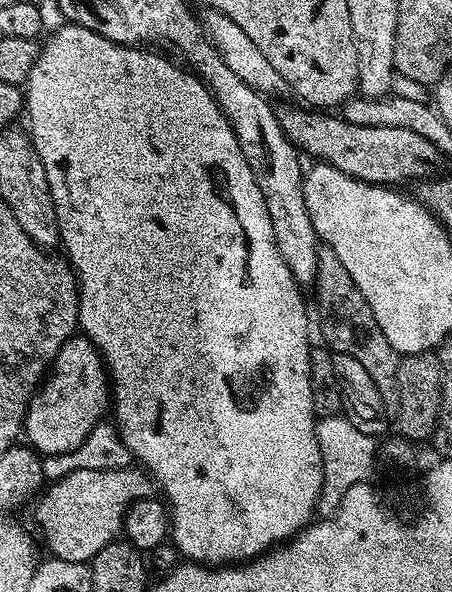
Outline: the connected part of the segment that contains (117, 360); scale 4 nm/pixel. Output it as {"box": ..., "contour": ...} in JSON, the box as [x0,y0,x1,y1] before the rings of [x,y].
{"box":[24,23,324,567],"contour":[[[65,23],[65,24],[62,24],[62,26],[63,26],[63,27],[62,27],[62,29],[57,29],[57,30],[55,30],[55,31],[54,31],[54,33],[53,33],[53,38],[51,38],[51,39],[50,39],[50,41],[49,41],[49,42],[47,42],[47,43],[46,43],[46,45],[45,45],[45,46],[43,46],[43,47],[42,47],[42,49],[41,49],[41,46],[40,46],[40,49],[39,49],[39,52],[38,52],[38,53],[37,53],[37,54],[36,54],[36,57],[35,57],[35,60],[34,60],[34,62],[33,62],[33,66],[32,66],[32,67],[30,67],[30,71],[29,71],[29,77],[28,77],[28,80],[27,80],[27,92],[26,92],[26,93],[25,93],[25,94],[24,94],[24,112],[25,112],[25,113],[26,113],[26,114],[28,114],[28,113],[30,113],[30,117],[29,117],[29,126],[27,126],[27,132],[28,132],[28,134],[29,134],[29,136],[30,136],[30,137],[31,137],[31,138],[32,138],[32,141],[33,141],[33,147],[34,147],[34,149],[35,149],[35,151],[36,151],[36,152],[37,152],[37,153],[38,153],[38,157],[39,157],[39,159],[40,159],[40,160],[41,160],[41,162],[42,162],[42,163],[43,163],[43,167],[45,167],[45,168],[46,168],[46,177],[47,177],[47,183],[48,183],[48,184],[49,184],[49,185],[51,185],[51,187],[50,187],[50,193],[51,193],[51,199],[53,199],[53,200],[54,200],[54,207],[55,207],[55,215],[56,215],[56,216],[57,216],[57,219],[58,219],[58,231],[59,231],[59,233],[60,233],[60,244],[61,244],[61,245],[62,245],[62,246],[64,246],[64,245],[65,245],[65,249],[66,249],[66,251],[67,251],[67,252],[69,252],[69,257],[68,257],[68,256],[67,256],[67,261],[68,261],[68,264],[69,264],[69,265],[70,265],[70,266],[71,266],[71,268],[72,268],[72,270],[73,270],[73,272],[74,272],[74,274],[75,274],[75,276],[76,276],[76,278],[77,278],[77,291],[78,291],[78,294],[79,294],[79,300],[78,300],[78,303],[77,303],[77,319],[78,319],[78,322],[79,322],[79,329],[80,329],[80,332],[81,332],[81,333],[82,333],[82,334],[84,334],[84,336],[86,336],[86,337],[88,337],[88,338],[89,338],[89,341],[90,341],[90,343],[91,343],[91,344],[93,344],[93,346],[95,346],[95,347],[96,347],[96,348],[97,348],[97,352],[98,352],[98,353],[100,353],[100,355],[101,355],[101,360],[102,360],[102,362],[103,362],[103,364],[104,364],[104,366],[105,366],[105,368],[106,368],[106,370],[107,370],[107,380],[108,380],[108,382],[109,382],[109,384],[110,384],[110,386],[111,386],[111,417],[112,417],[112,413],[113,413],[113,417],[114,417],[114,418],[113,418],[113,417],[112,417],[112,420],[113,420],[113,421],[114,421],[114,422],[115,422],[115,426],[116,426],[116,430],[117,430],[117,432],[118,432],[118,433],[119,433],[119,434],[120,434],[120,436],[121,436],[121,441],[122,441],[122,443],[123,443],[123,445],[124,445],[124,446],[125,446],[125,448],[126,448],[126,450],[129,450],[129,451],[131,451],[131,453],[132,453],[132,451],[133,451],[133,453],[134,453],[134,455],[135,455],[135,456],[137,456],[137,461],[138,461],[138,462],[137,462],[137,461],[136,461],[136,464],[137,464],[137,465],[138,465],[138,466],[140,466],[140,468],[141,468],[141,469],[142,469],[142,470],[144,470],[144,472],[146,472],[146,473],[148,473],[148,474],[149,474],[149,476],[150,476],[150,478],[152,478],[152,480],[153,480],[153,481],[154,481],[154,482],[155,482],[155,485],[156,485],[156,488],[157,488],[157,489],[158,489],[158,490],[160,490],[160,492],[161,492],[161,489],[162,489],[162,491],[163,491],[163,492],[165,492],[165,493],[166,493],[166,495],[167,495],[167,496],[169,496],[169,501],[168,501],[168,500],[167,500],[167,508],[168,508],[168,518],[169,518],[169,520],[170,520],[170,522],[171,522],[171,543],[172,543],[172,541],[173,541],[173,545],[174,545],[174,547],[175,547],[175,548],[177,548],[177,549],[178,549],[178,551],[179,551],[179,552],[181,552],[181,553],[182,553],[182,555],[183,555],[183,556],[185,556],[185,557],[182,557],[182,558],[184,558],[184,560],[185,560],[185,561],[186,561],[186,562],[189,562],[189,563],[196,563],[196,564],[198,564],[198,565],[208,565],[208,566],[210,566],[210,567],[229,567],[229,566],[232,566],[232,565],[233,565],[233,564],[234,564],[234,563],[248,563],[248,562],[250,562],[250,561],[252,561],[252,560],[253,560],[253,558],[254,558],[254,556],[255,556],[255,555],[260,555],[260,554],[262,554],[262,553],[268,553],[268,552],[269,552],[269,550],[270,550],[270,549],[272,549],[272,548],[274,548],[274,547],[276,547],[276,546],[278,546],[278,545],[280,545],[280,544],[282,544],[282,543],[285,543],[285,542],[288,542],[288,541],[289,541],[289,540],[290,540],[290,539],[292,539],[292,538],[294,538],[294,537],[296,537],[296,536],[297,536],[297,534],[298,534],[298,533],[300,533],[300,532],[301,532],[301,530],[302,530],[302,529],[304,529],[304,528],[305,528],[305,526],[306,526],[306,525],[308,525],[308,524],[310,524],[310,522],[312,522],[312,521],[313,521],[313,520],[314,520],[314,517],[315,517],[315,514],[316,514],[316,512],[317,512],[317,501],[318,501],[318,500],[319,500],[319,499],[320,499],[320,489],[321,489],[321,488],[322,488],[322,487],[323,487],[323,485],[324,485],[324,471],[323,471],[323,459],[322,459],[322,458],[321,458],[321,451],[320,451],[320,445],[319,445],[319,443],[318,443],[318,442],[317,442],[317,422],[318,422],[318,418],[317,418],[317,417],[316,417],[316,416],[315,416],[315,414],[314,414],[314,412],[313,412],[313,400],[312,400],[312,399],[311,399],[311,371],[310,371],[310,370],[309,370],[309,354],[310,354],[310,352],[311,352],[311,344],[310,344],[310,345],[309,345],[309,309],[308,309],[308,307],[307,307],[307,306],[305,306],[305,297],[304,297],[304,295],[303,295],[303,294],[301,294],[301,293],[304,293],[304,292],[303,292],[303,289],[302,289],[302,286],[300,286],[300,285],[298,285],[298,284],[297,284],[297,281],[296,281],[296,279],[294,279],[294,278],[293,278],[293,276],[292,276],[292,275],[291,275],[291,271],[290,271],[290,270],[289,270],[289,268],[288,268],[288,267],[287,267],[287,263],[286,263],[286,262],[285,262],[285,260],[284,260],[284,259],[283,259],[283,255],[279,255],[279,247],[278,247],[278,246],[277,246],[277,244],[276,244],[276,243],[275,243],[275,231],[274,231],[274,230],[273,230],[273,228],[272,228],[272,227],[271,227],[271,215],[267,215],[267,203],[266,203],[266,202],[265,202],[265,200],[264,200],[264,199],[263,199],[263,191],[259,191],[259,183],[255,183],[255,175],[251,175],[251,171],[250,171],[250,170],[249,170],[249,164],[248,164],[248,163],[247,163],[247,159],[246,159],[246,158],[245,158],[245,156],[244,156],[244,155],[243,155],[243,151],[242,151],[242,150],[241,150],[241,148],[240,148],[240,147],[239,147],[239,139],[235,139],[235,131],[234,131],[234,130],[233,130],[233,128],[232,128],[232,127],[231,127],[231,123],[230,123],[230,122],[229,122],[229,121],[228,121],[228,119],[227,119],[227,118],[226,118],[226,117],[225,117],[225,116],[224,116],[224,115],[223,115],[223,111],[222,111],[222,110],[221,110],[221,109],[220,109],[220,108],[219,108],[219,106],[218,106],[218,105],[217,105],[217,101],[216,101],[216,99],[214,99],[214,98],[213,98],[213,97],[212,97],[212,95],[210,95],[210,91],[209,91],[209,89],[208,89],[208,88],[207,88],[207,87],[206,87],[206,85],[205,85],[205,82],[204,82],[204,81],[202,81],[202,80],[201,80],[201,78],[200,78],[200,77],[198,77],[198,76],[197,76],[197,74],[196,74],[196,73],[194,73],[194,72],[192,72],[192,71],[190,71],[190,70],[189,70],[189,69],[188,69],[188,68],[185,68],[185,67],[182,67],[182,66],[181,66],[181,65],[180,65],[180,64],[178,64],[178,65],[179,65],[179,66],[177,66],[177,65],[172,65],[172,63],[171,63],[171,62],[169,62],[169,61],[168,61],[168,59],[167,59],[167,58],[165,58],[165,57],[160,57],[160,55],[159,55],[159,54],[157,54],[157,53],[148,53],[148,51],[147,51],[147,50],[148,50],[148,48],[145,48],[145,47],[134,47],[134,46],[131,46],[131,45],[120,45],[120,44],[119,44],[119,43],[115,43],[115,42],[114,42],[114,41],[112,41],[112,40],[111,40],[111,39],[107,39],[107,38],[106,38],[106,37],[104,37],[104,36],[103,36],[103,35],[99,35],[99,34],[98,34],[98,33],[93,33],[93,32],[92,32],[92,31],[91,31],[91,30],[90,30],[90,29],[88,29],[88,28],[87,28],[87,27],[83,27],[83,26],[82,26],[82,25],[75,25],[75,24],[72,24],[72,23]]]}

